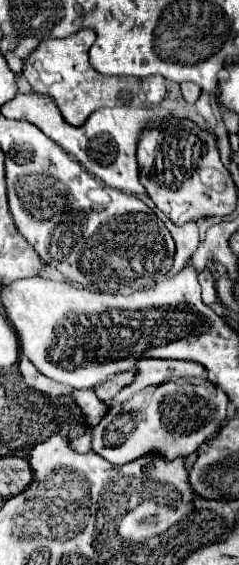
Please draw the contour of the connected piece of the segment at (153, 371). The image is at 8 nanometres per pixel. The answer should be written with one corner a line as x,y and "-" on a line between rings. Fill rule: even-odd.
141,359
135,367
135,379
125,385
115,397
121,397
121,403
127,401
137,389
147,385
157,385
169,377
205,377
205,369
193,361
175,361
175,359

